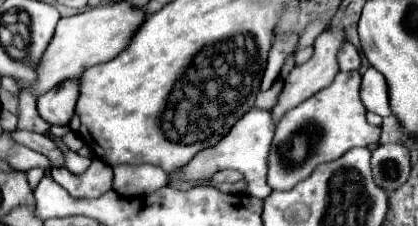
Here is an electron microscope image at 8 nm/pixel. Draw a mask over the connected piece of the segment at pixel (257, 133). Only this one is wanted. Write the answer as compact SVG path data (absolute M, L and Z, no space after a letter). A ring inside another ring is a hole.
M251 108L239 120L239 124L235 124L235 128L231 128L231 132L217 146L201 150L187 166L181 168L181 176L179 178L173 176L171 180L177 180L177 182L185 182L185 180L205 182L215 172L225 170L225 168L233 168L233 170L239 170L243 174L243 180L247 184L245 192L249 196L265 200L271 194L271 188L267 184L267 152L271 148L273 136L275 136L275 120L271 116L271 110Z

